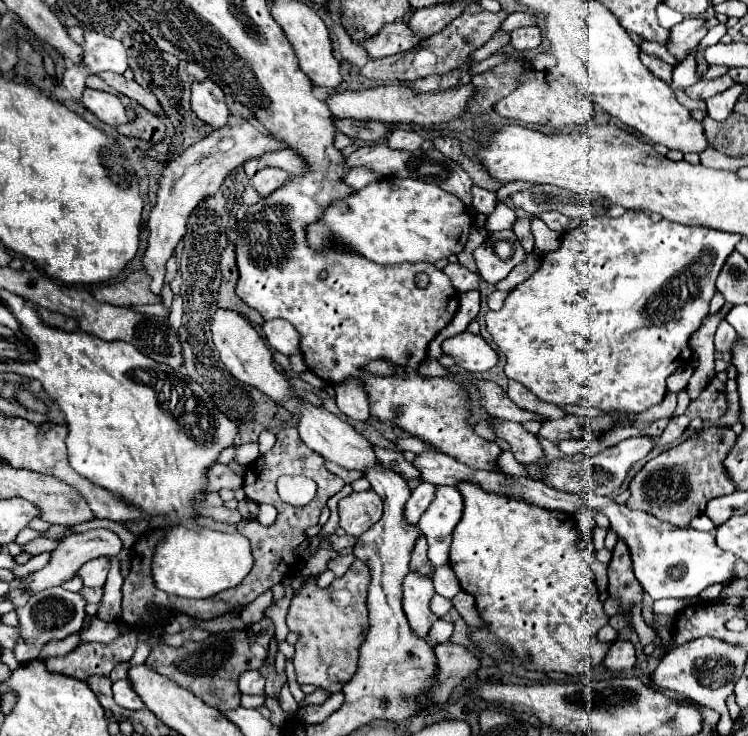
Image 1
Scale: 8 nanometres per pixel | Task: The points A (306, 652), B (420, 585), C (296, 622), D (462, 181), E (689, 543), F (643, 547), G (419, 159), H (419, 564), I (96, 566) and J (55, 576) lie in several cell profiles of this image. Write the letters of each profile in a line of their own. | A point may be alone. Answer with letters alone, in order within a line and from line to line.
A C
B
D G
E F
H
I
J

